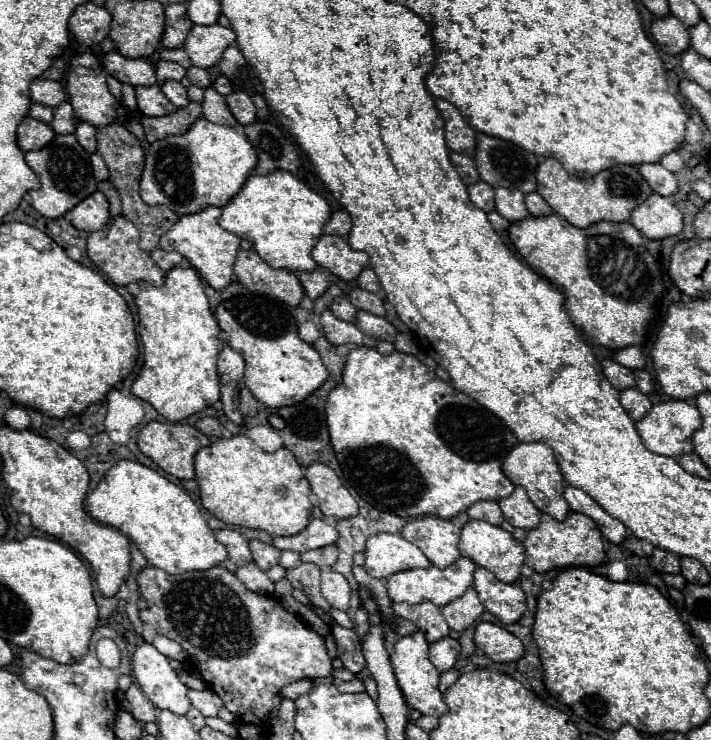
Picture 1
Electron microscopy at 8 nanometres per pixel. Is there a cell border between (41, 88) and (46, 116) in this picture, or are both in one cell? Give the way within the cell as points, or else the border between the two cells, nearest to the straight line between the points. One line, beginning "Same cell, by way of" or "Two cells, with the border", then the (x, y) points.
Two cells, with the border (31, 102), (41, 103), (42, 105), (47, 105), (48, 107), (53, 108)

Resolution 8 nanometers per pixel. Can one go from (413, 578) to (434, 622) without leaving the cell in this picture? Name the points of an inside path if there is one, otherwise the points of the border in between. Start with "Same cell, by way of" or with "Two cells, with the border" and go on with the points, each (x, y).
Two cells, with the border (392, 604), (403, 602), (418, 604), (422, 601), (432, 601), (434, 605), (438, 605), (438, 607), (440, 607)

